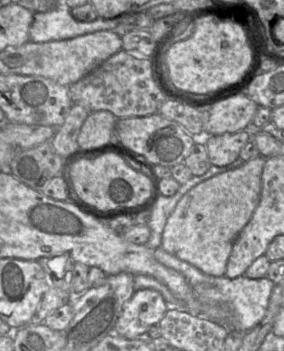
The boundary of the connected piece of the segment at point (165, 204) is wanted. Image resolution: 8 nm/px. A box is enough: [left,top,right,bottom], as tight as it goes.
[146,157,245,249]

